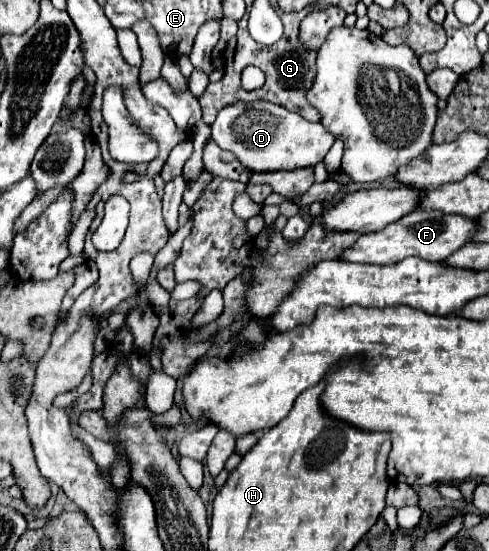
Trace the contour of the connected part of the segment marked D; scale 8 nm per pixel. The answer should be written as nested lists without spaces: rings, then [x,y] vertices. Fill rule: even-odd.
[[[259,100],[259,102],[237,102],[223,108],[211,126],[213,140],[233,152],[253,172],[275,172],[275,170],[297,170],[315,166],[325,158],[335,142],[335,136],[323,126],[299,118],[299,114],[285,110],[283,106]]]

